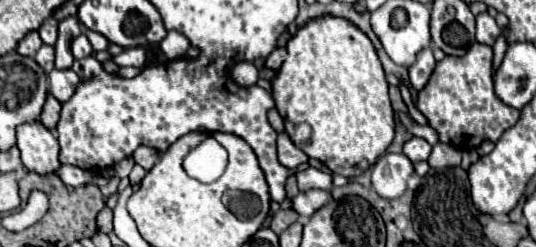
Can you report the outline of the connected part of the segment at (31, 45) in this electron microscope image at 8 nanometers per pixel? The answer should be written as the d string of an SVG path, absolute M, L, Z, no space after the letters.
M33 31L33 33L29 33L29 35L19 43L17 53L19 53L19 55L25 55L25 57L35 57L35 53L37 53L37 49L39 49L41 45L43 45L43 41L39 39L39 33Z

